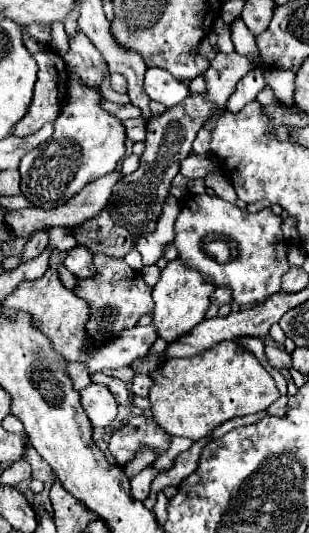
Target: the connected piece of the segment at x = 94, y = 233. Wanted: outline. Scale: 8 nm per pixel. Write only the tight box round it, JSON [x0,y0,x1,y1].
[75,94,219,258]

